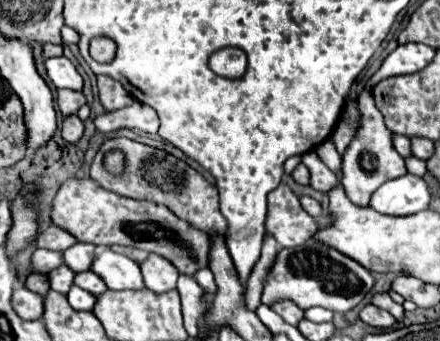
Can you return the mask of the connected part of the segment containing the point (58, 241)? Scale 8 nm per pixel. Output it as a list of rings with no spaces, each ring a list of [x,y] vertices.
[[[49,226],[47,230],[43,230],[37,236],[37,248],[47,248],[47,250],[65,250],[69,246],[77,244],[77,240],[73,236],[69,236],[69,232],[57,228],[57,226]]]

